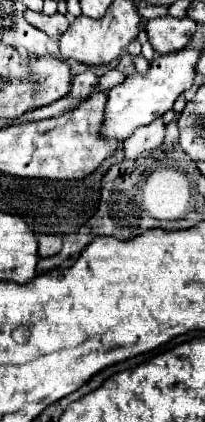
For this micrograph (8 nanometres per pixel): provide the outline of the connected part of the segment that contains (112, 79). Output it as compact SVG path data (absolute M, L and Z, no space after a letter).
M110 69L110 71L106 71L104 75L100 75L96 89L100 89L100 91L108 91L110 87L116 87L118 83L122 83L122 79L124 79L124 73L122 73L122 71L118 71L118 69Z

